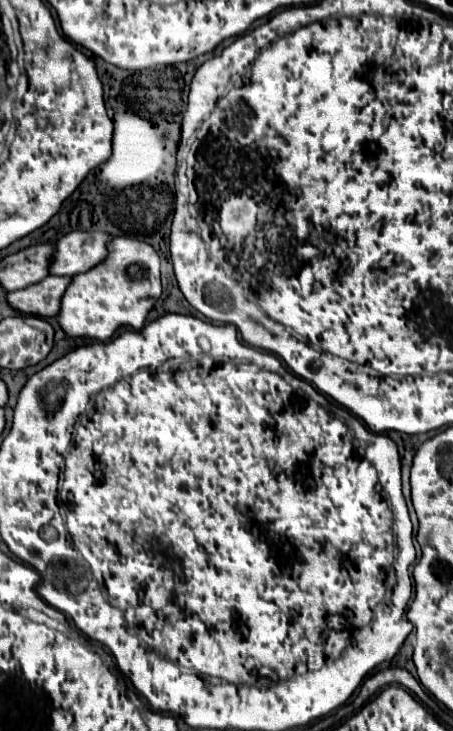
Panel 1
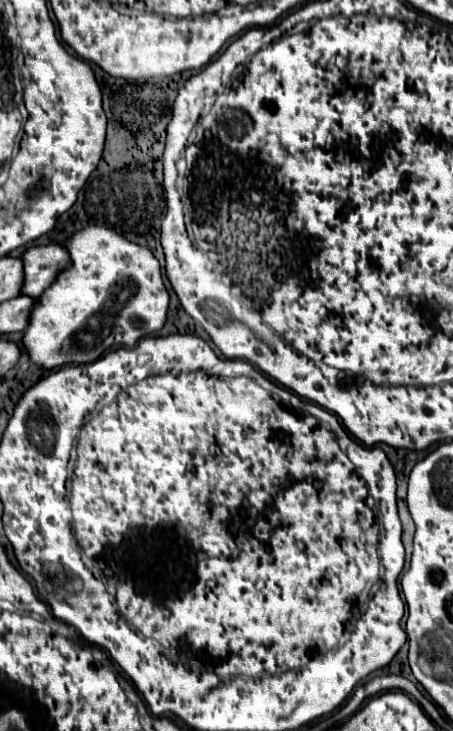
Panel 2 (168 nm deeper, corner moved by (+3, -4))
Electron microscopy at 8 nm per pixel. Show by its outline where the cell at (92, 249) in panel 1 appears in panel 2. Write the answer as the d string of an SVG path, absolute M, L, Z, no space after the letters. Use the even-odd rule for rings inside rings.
M60 242L30 248L22 256L22 260L26 262L26 284L22 286L22 294L34 298L38 298L46 288L52 286L58 272L72 264L68 248Z

